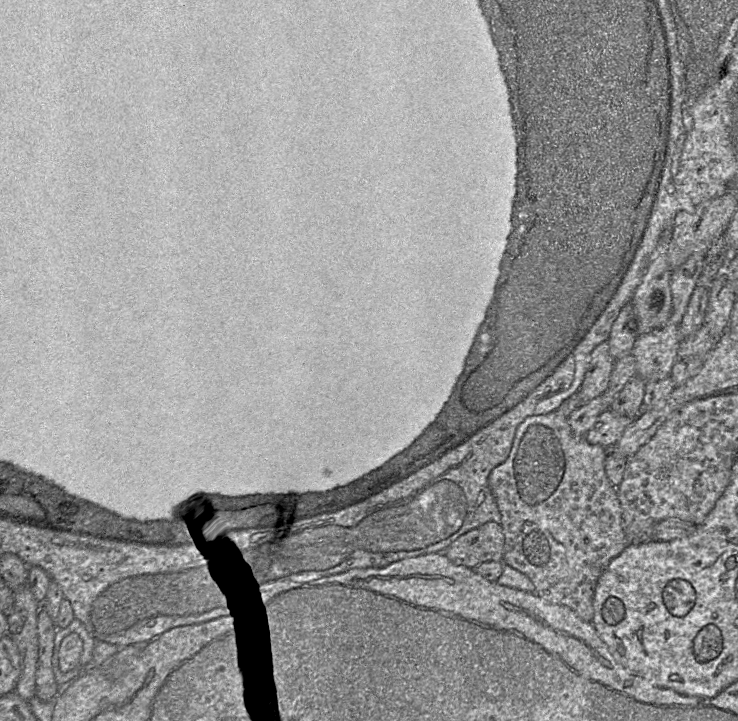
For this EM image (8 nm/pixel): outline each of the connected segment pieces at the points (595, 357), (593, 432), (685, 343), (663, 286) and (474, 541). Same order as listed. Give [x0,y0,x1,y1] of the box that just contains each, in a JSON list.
[[577,341,614,403],[585,410,634,448],[670,325,716,387],[631,231,672,336],[443,522,504,569]]

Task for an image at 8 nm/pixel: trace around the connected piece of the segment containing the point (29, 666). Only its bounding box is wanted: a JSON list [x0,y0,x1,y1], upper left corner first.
[7,585,39,701]

